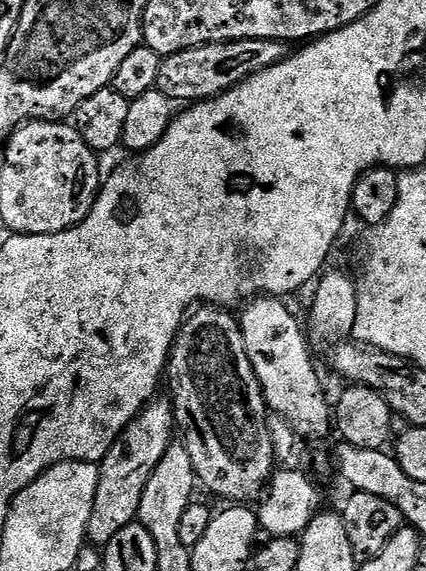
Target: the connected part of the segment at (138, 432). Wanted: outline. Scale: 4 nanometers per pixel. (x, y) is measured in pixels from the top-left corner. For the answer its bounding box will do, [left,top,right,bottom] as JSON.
[87,398,177,549]

